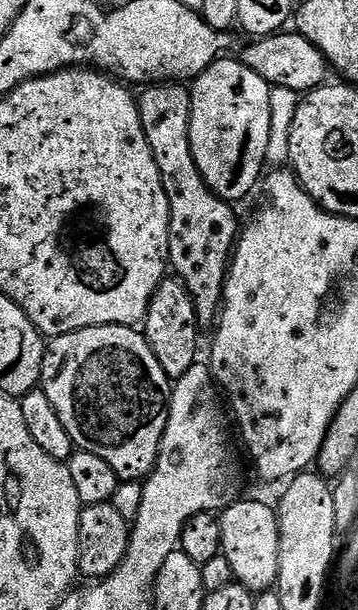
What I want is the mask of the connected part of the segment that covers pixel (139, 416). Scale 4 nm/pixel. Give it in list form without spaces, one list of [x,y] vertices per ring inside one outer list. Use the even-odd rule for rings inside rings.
[[[108,324],[107,326],[95,326],[94,328],[84,328],[75,330],[71,334],[54,336],[48,341],[43,358],[43,370],[41,371],[40,391],[47,394],[51,406],[55,406],[55,414],[59,414],[59,419],[63,421],[63,427],[67,434],[71,434],[74,449],[99,454],[99,458],[107,458],[111,470],[115,470],[118,481],[144,481],[151,473],[153,467],[157,465],[159,458],[159,446],[163,442],[163,434],[167,430],[167,418],[169,417],[169,397],[171,395],[171,379],[164,372],[159,359],[153,353],[152,346],[146,340],[144,331],[133,326],[123,324]]]

